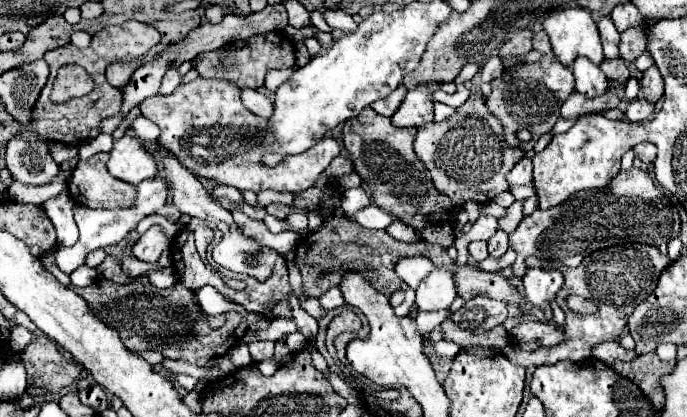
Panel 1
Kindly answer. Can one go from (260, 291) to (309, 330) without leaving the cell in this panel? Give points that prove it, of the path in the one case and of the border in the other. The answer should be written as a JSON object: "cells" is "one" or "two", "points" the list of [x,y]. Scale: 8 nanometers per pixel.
{"cells":"two","points":[[292,291],[290,295],[288,295],[288,303],[290,304],[292,310],[292,317]]}

